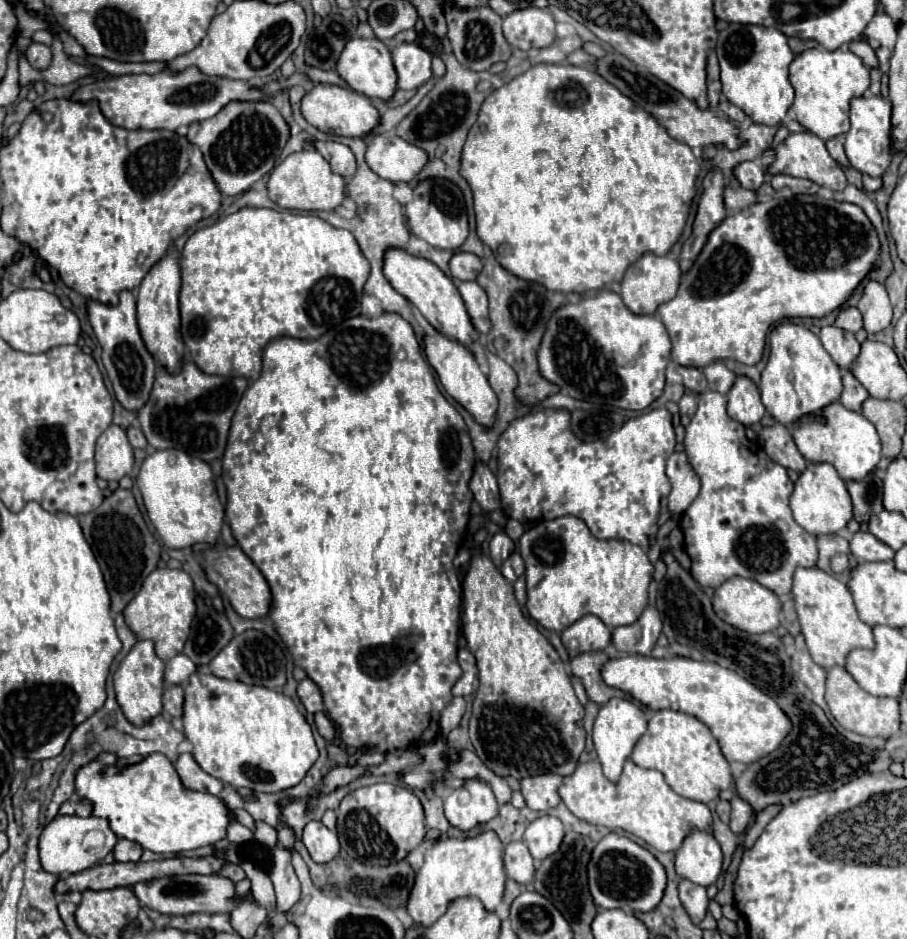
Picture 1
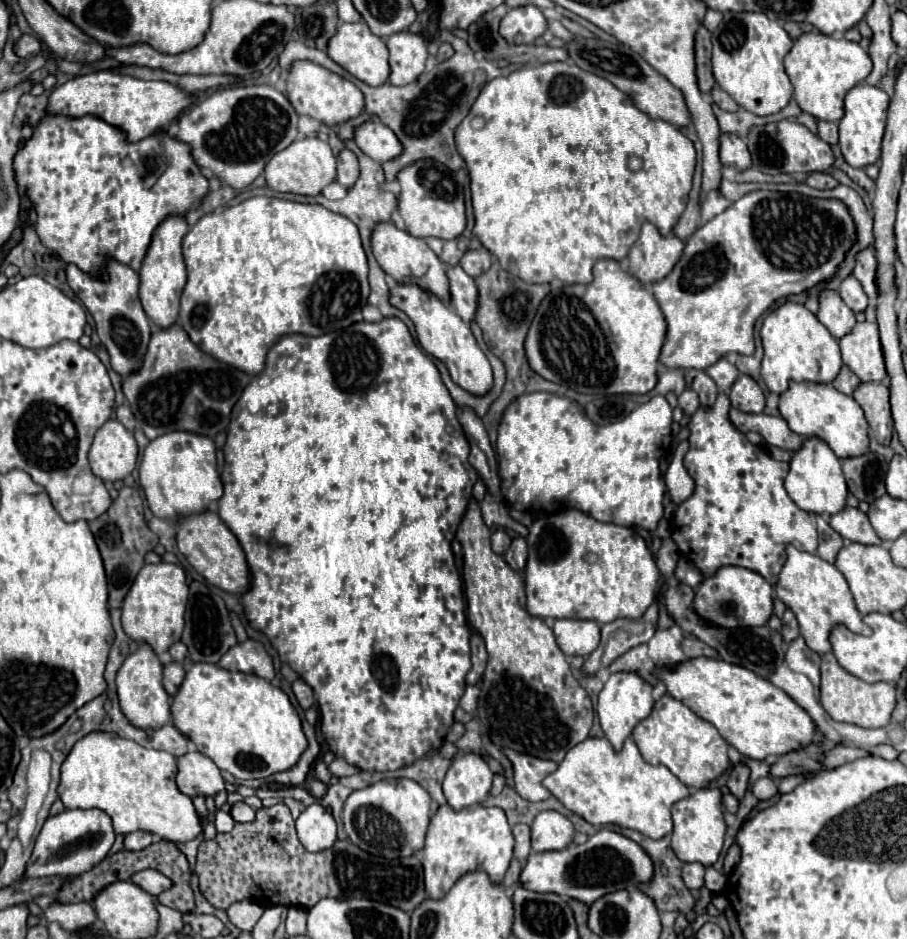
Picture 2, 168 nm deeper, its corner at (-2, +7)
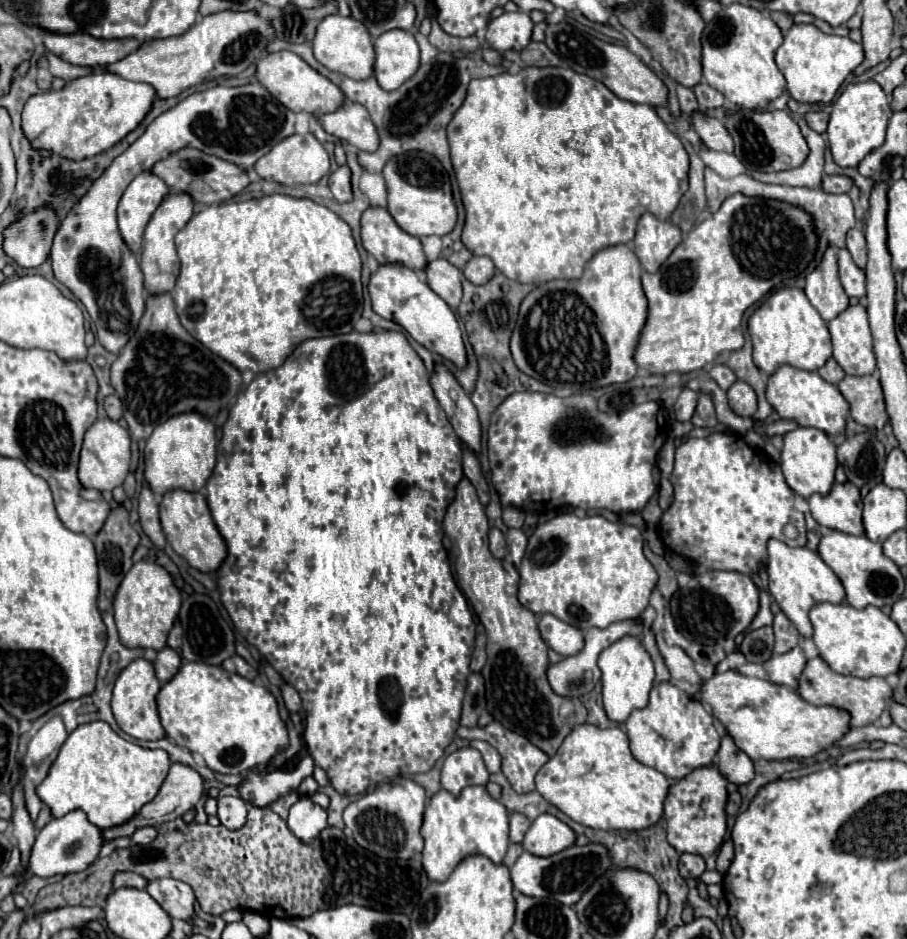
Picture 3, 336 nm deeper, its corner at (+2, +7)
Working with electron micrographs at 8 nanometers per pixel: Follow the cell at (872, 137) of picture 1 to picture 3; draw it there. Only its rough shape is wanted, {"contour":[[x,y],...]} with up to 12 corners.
{"contour":[[875,81],[835,99],[827,141],[839,167],[883,145],[889,105]]}

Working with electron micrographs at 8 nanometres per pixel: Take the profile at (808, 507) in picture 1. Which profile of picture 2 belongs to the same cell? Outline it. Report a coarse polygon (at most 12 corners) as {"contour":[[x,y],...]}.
{"contour":[[817,437],[793,453],[785,489],[815,515],[847,505],[841,461]]}

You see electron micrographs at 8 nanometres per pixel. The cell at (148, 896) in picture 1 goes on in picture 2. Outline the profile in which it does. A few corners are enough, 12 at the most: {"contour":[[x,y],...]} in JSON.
{"contour":[[155,869],[131,877],[135,885],[157,899],[173,881]]}

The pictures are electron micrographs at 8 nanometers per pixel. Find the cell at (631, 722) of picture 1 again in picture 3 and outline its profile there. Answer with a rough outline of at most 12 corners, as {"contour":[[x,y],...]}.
{"contour":[[639,637],[599,655],[603,705],[625,721],[647,705],[655,679]]}

